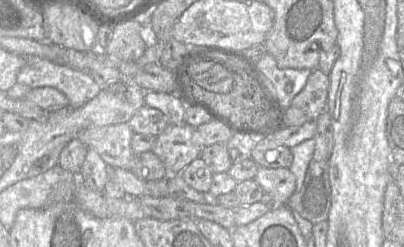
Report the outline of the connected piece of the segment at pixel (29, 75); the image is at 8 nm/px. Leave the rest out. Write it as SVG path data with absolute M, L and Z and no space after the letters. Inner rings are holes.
M23 56L26 65L17 75L17 83L30 88L53 87L69 100L69 107L78 108L93 99L101 91L88 72L58 65L36 56Z

